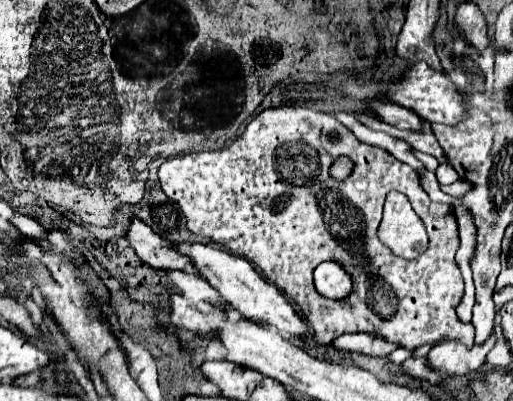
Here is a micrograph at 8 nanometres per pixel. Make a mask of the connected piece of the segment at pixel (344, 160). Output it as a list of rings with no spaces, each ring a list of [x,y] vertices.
[[[339,157],[333,165],[331,165],[331,177],[337,179],[337,181],[345,181],[345,177],[349,177],[351,173],[351,167],[353,161],[349,157]]]

